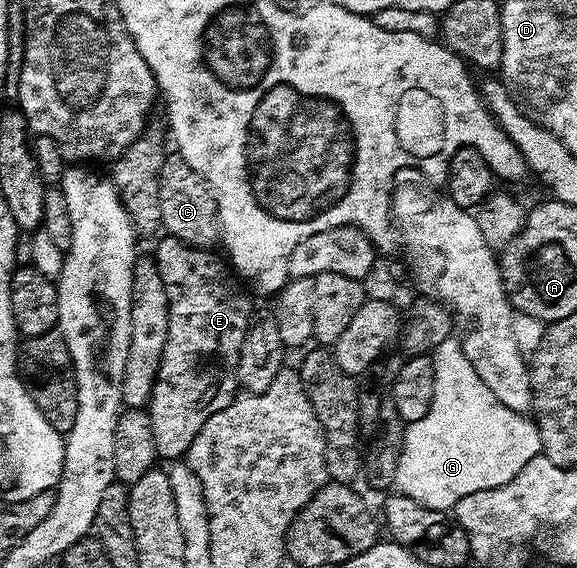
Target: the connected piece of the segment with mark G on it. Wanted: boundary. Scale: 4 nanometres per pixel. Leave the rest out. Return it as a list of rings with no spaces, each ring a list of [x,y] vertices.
[[[457,337],[444,340],[444,344],[432,351],[436,368],[436,396],[432,396],[432,408],[424,420],[416,420],[405,427],[406,435],[402,441],[400,464],[396,468],[394,486],[397,493],[406,494],[421,506],[433,510],[449,511],[464,496],[472,492],[484,492],[508,484],[536,455],[543,453],[542,437],[538,423],[525,413],[508,408],[488,388],[484,380],[472,368],[468,356],[462,351],[462,343]]]

